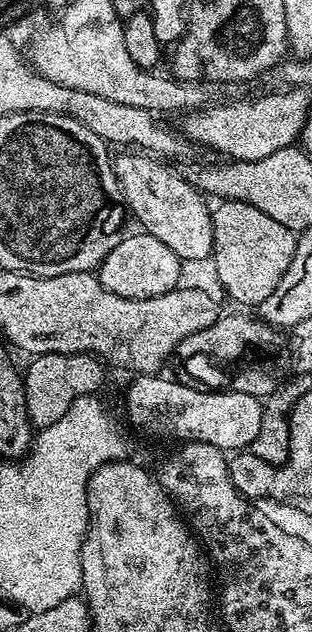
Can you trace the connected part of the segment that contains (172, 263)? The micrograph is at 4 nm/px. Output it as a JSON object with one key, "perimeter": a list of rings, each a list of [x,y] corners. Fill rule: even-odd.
{"perimeter":[[[137,231],[131,237],[123,236],[116,247],[103,259],[96,270],[98,282],[105,289],[128,299],[152,299],[179,288],[183,262],[160,243],[152,234]]]}

